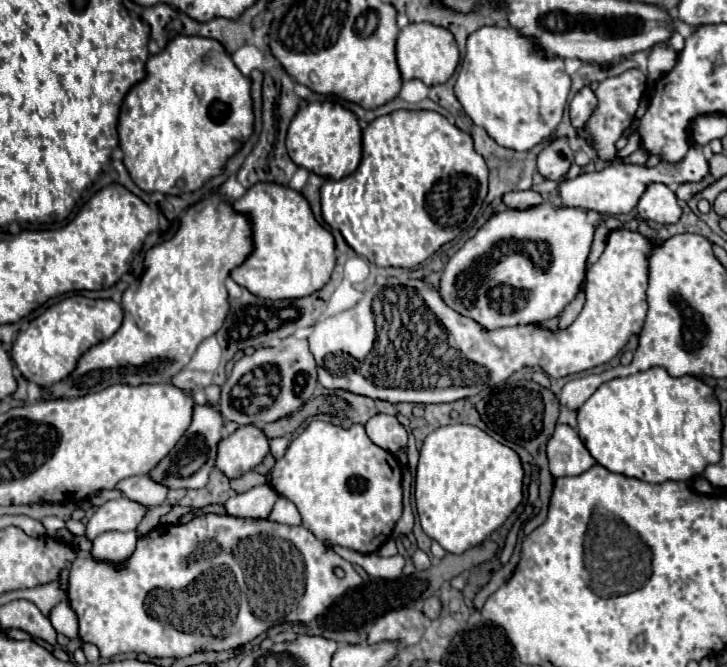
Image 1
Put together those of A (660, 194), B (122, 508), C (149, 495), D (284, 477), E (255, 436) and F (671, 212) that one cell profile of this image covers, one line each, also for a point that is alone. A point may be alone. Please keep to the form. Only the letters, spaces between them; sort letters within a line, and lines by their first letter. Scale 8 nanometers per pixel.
A F
B
C
D
E

